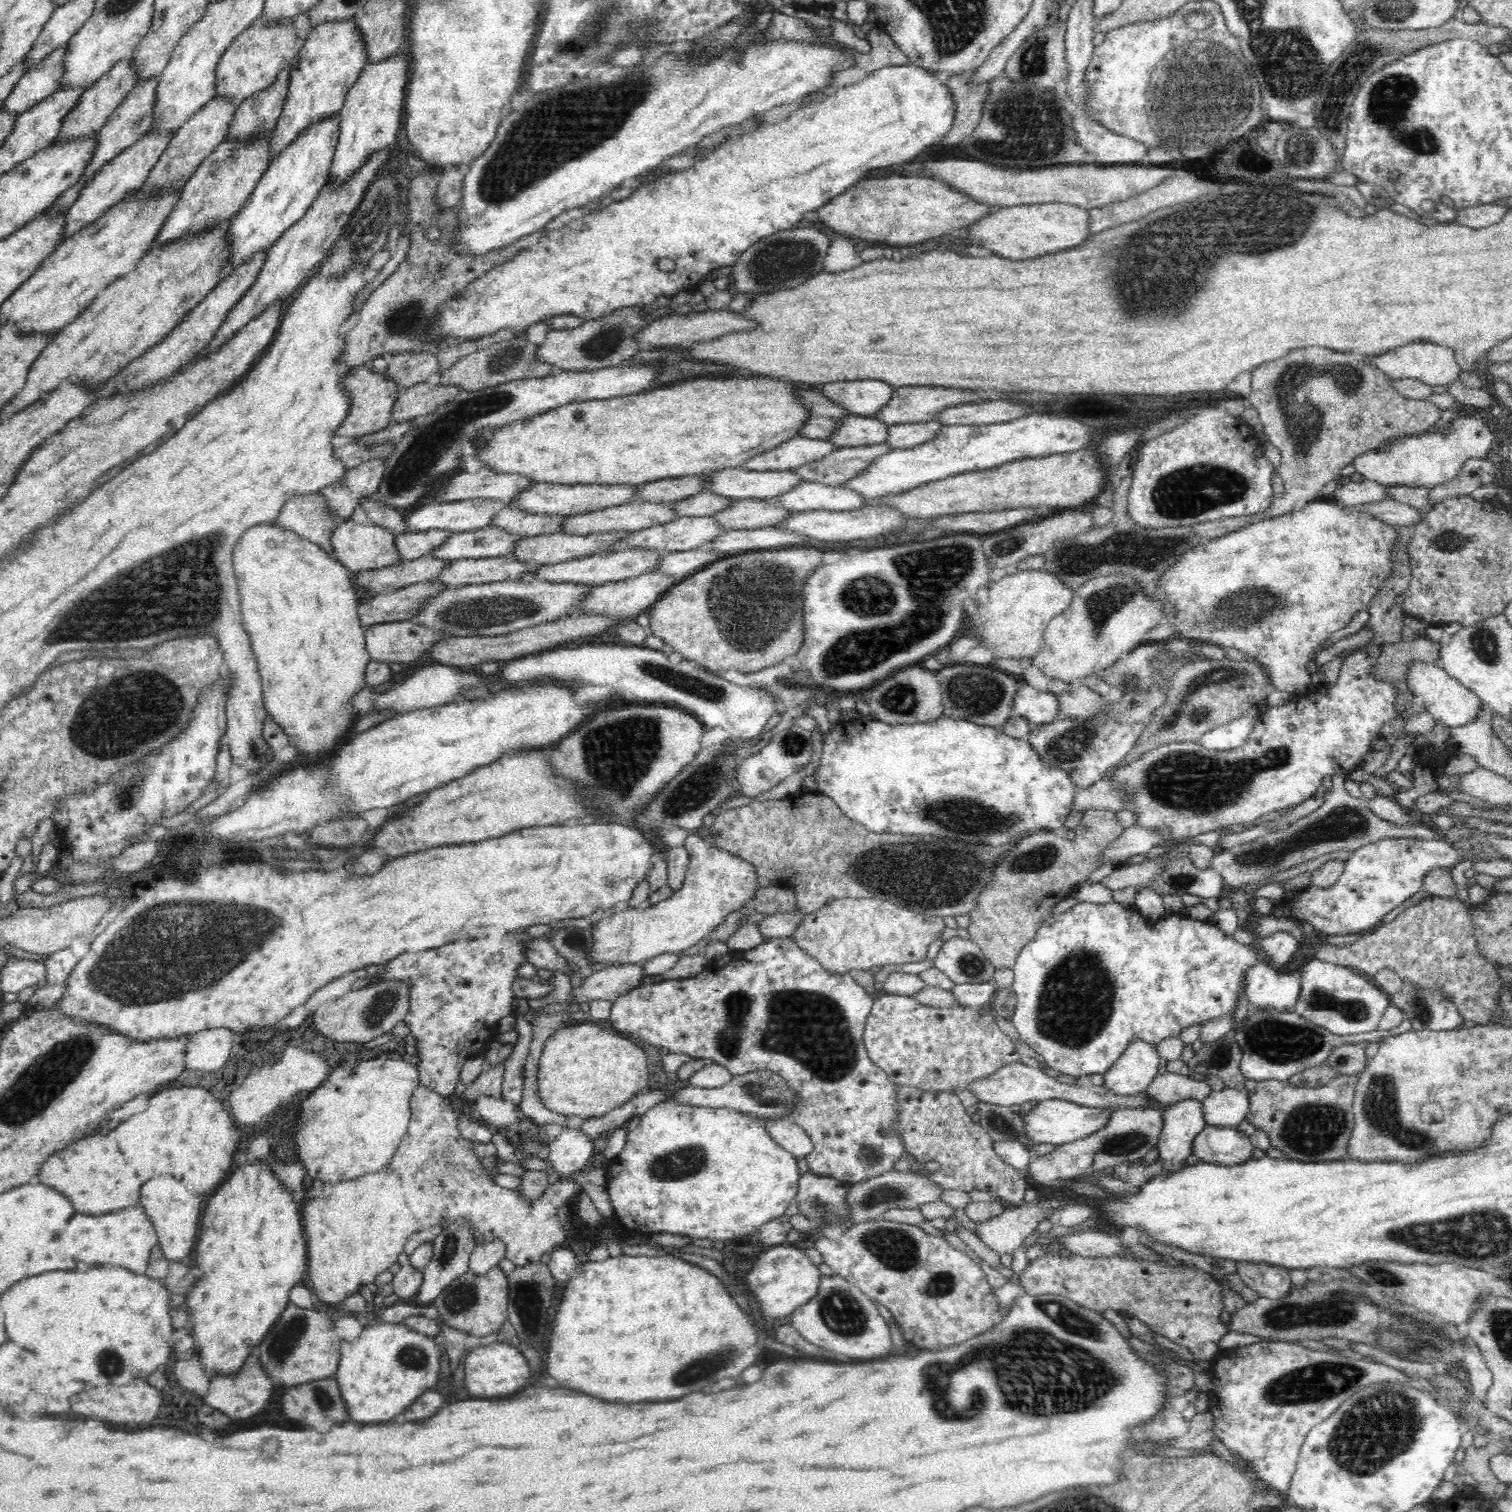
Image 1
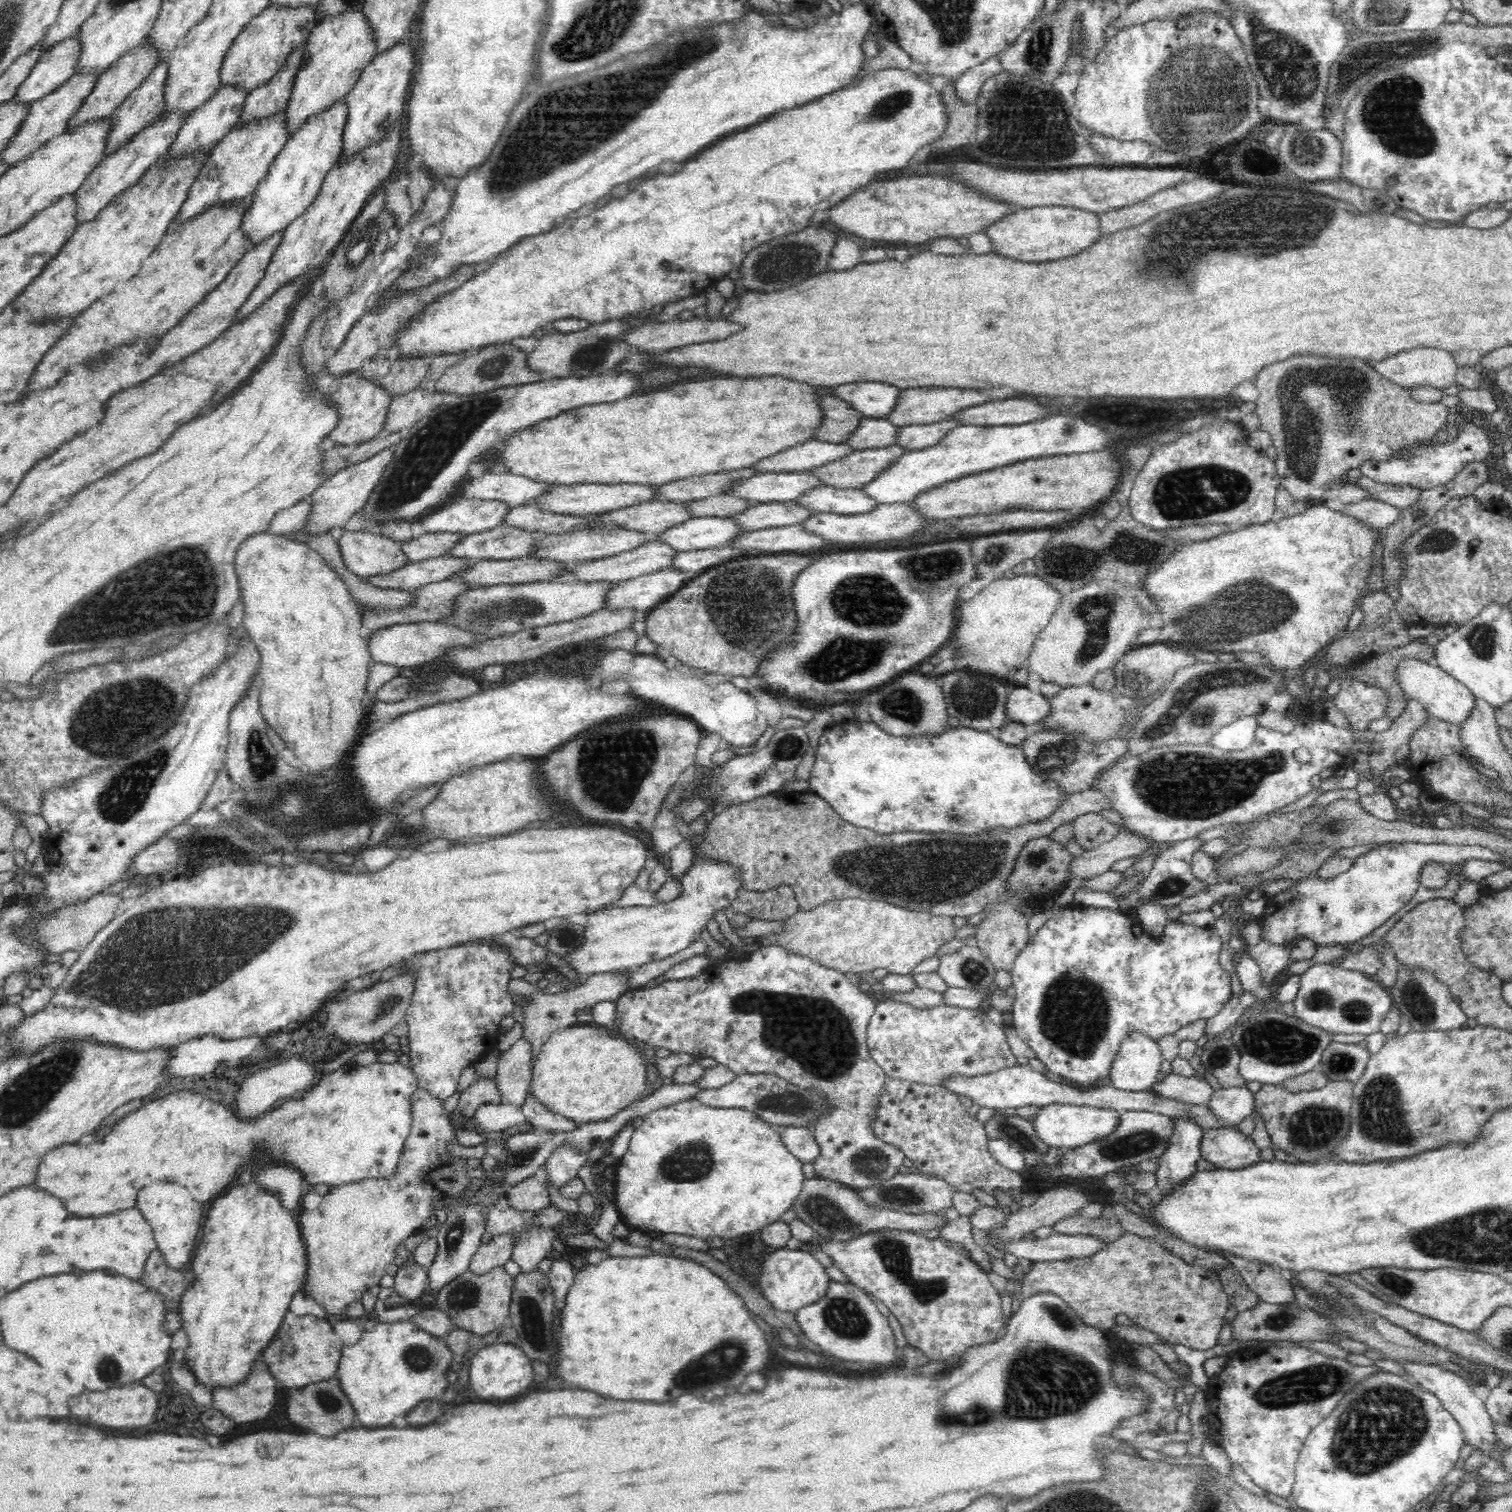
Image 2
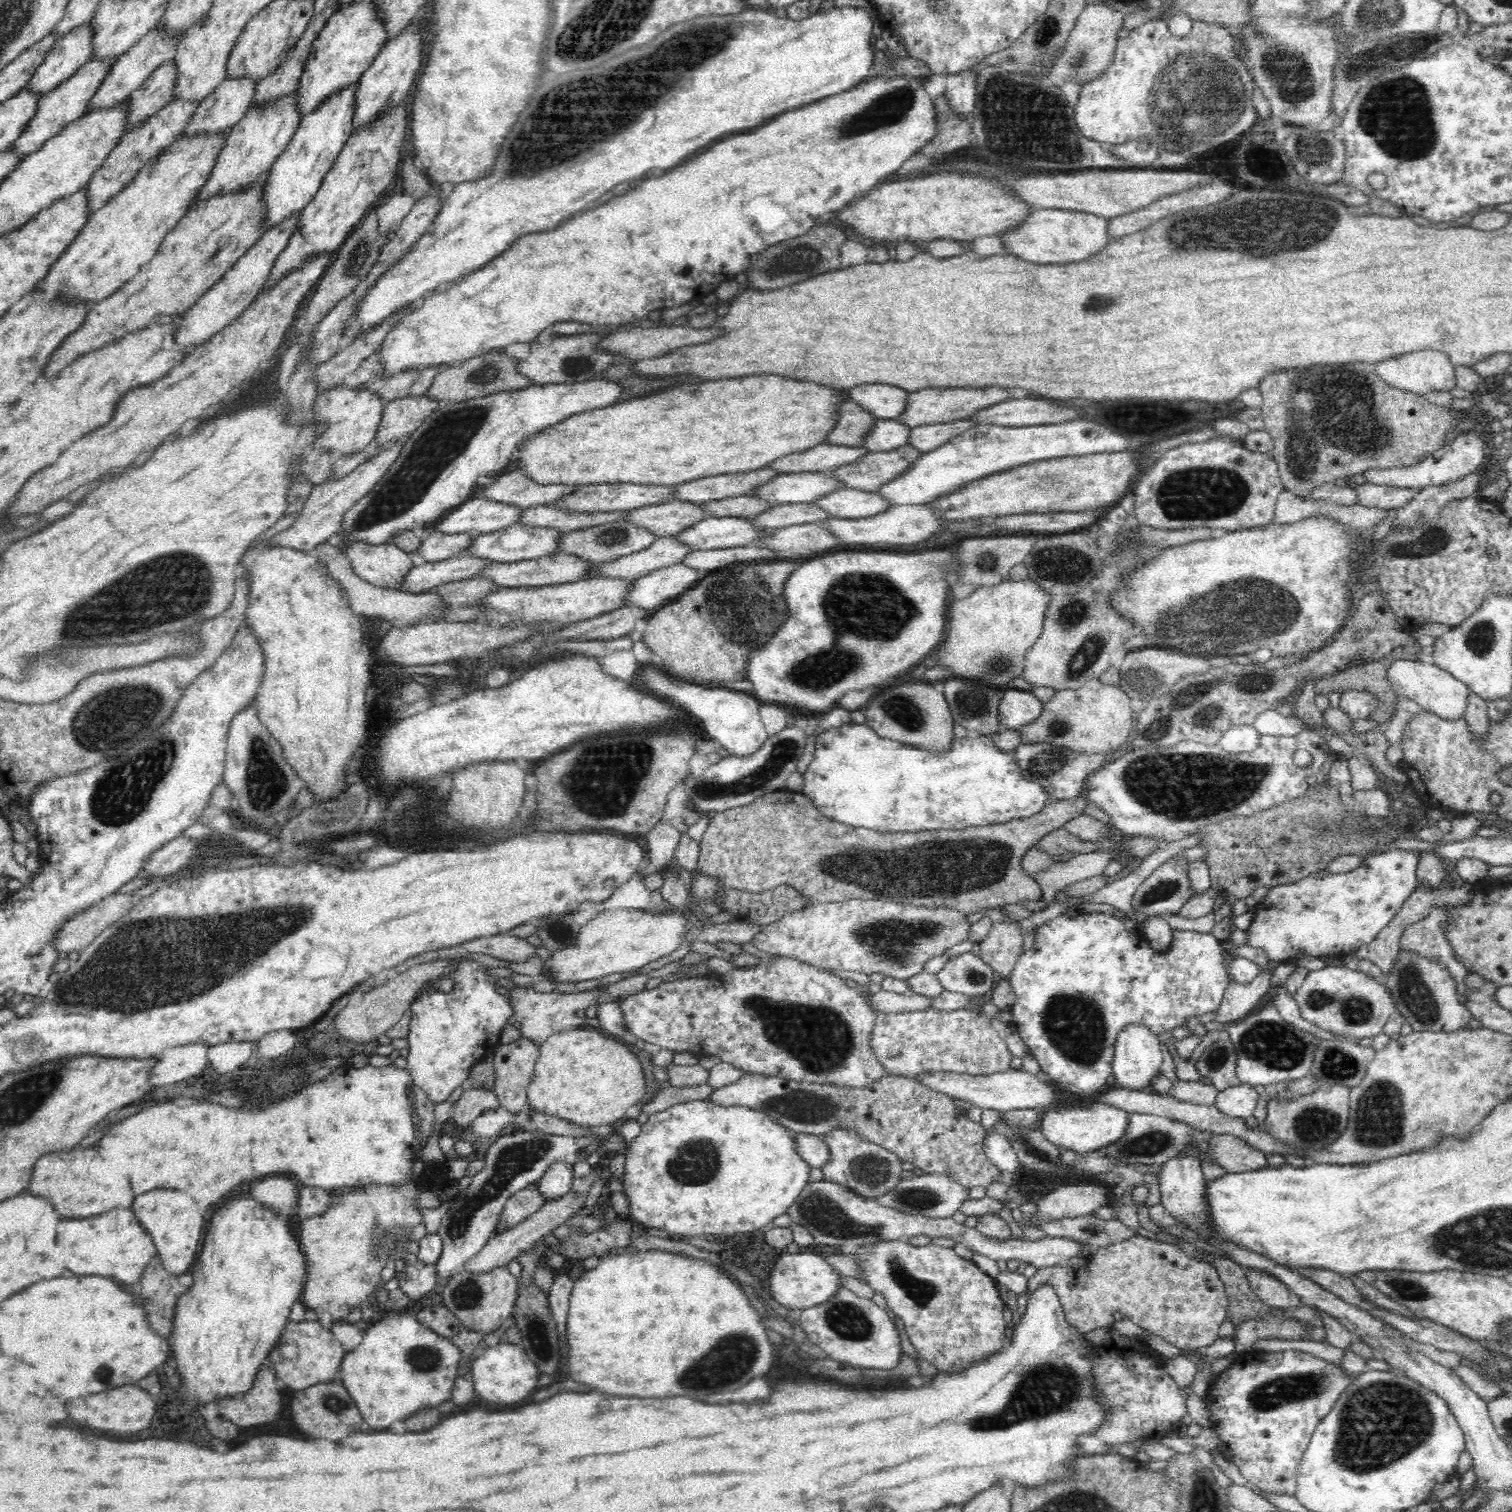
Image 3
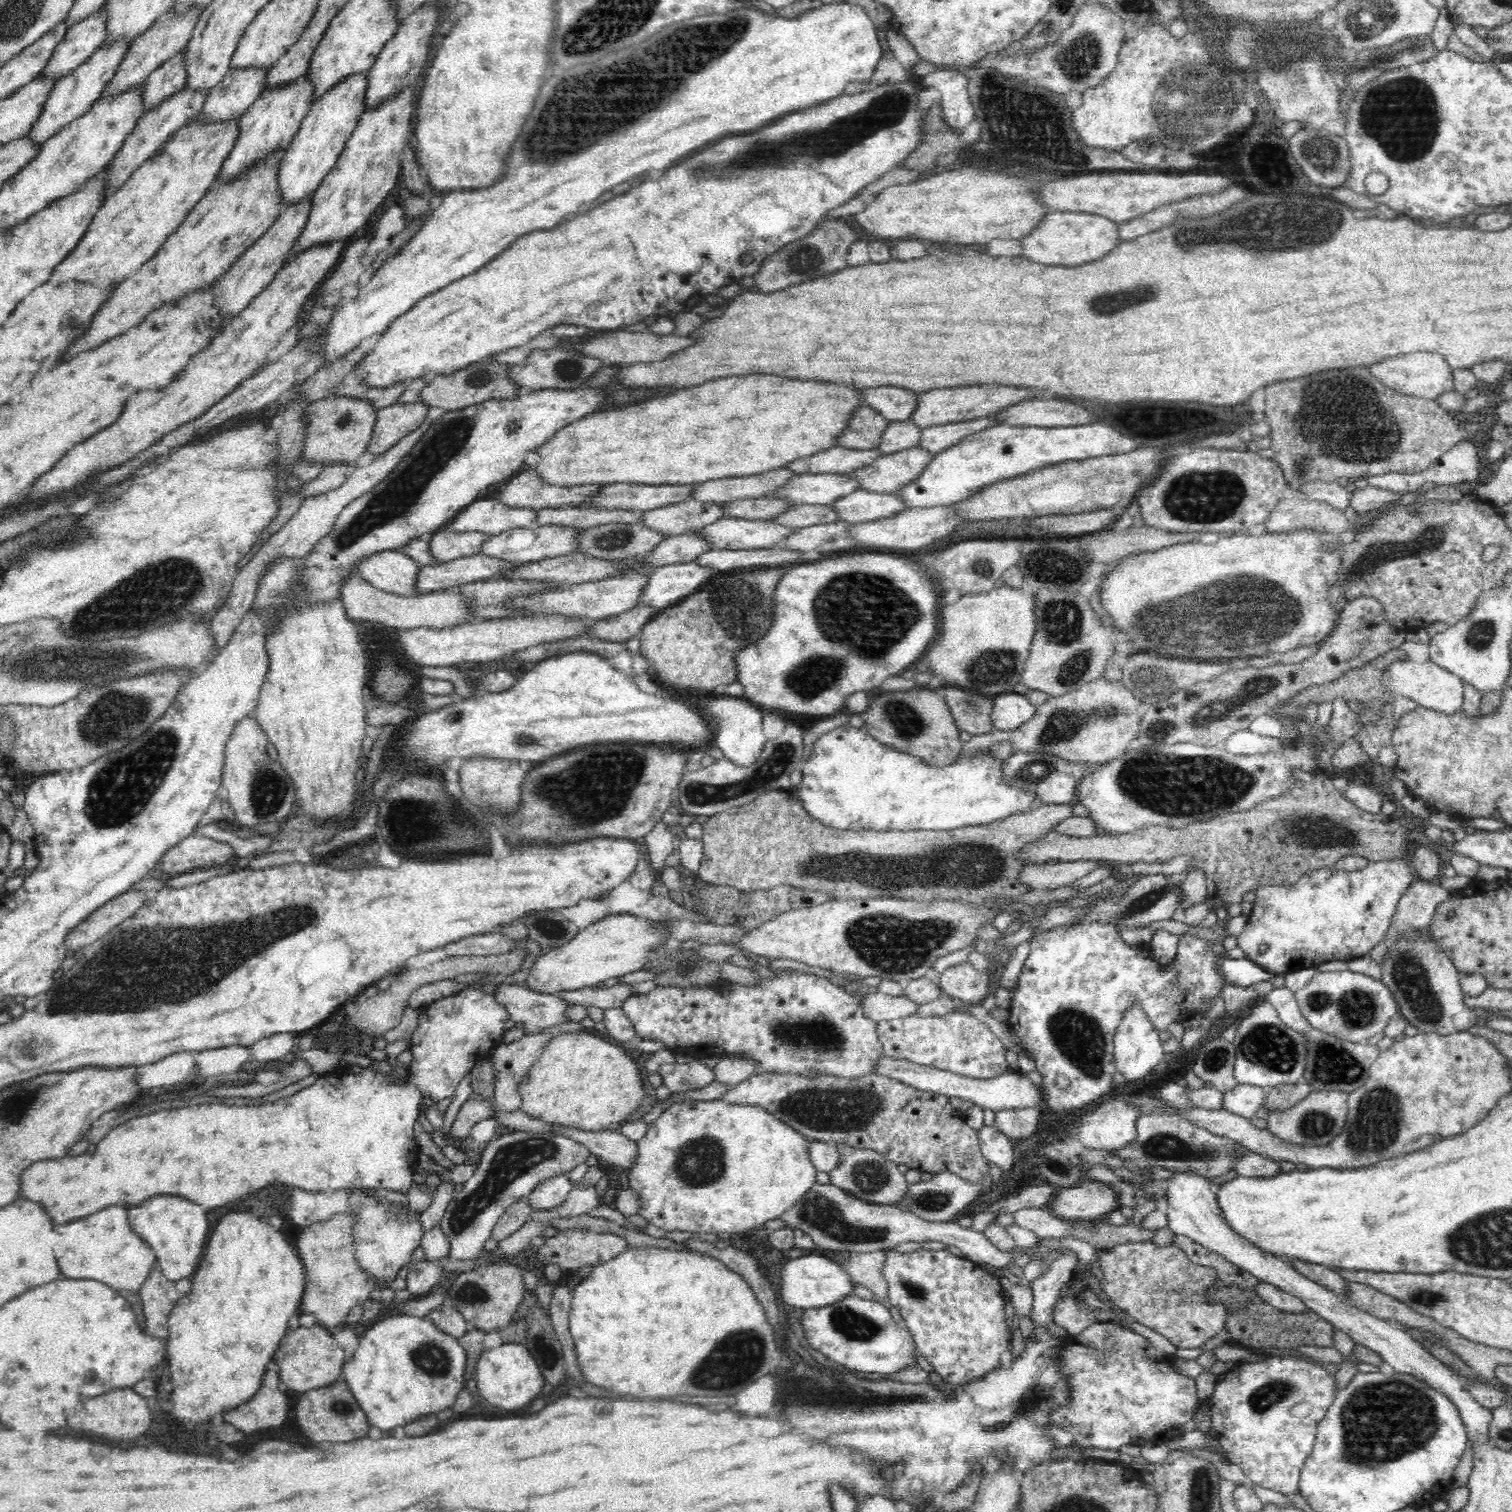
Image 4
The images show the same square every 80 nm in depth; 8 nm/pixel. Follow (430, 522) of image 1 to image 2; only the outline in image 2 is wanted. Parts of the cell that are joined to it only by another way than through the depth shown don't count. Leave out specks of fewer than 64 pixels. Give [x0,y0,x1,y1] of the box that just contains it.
[413,498,510,538]

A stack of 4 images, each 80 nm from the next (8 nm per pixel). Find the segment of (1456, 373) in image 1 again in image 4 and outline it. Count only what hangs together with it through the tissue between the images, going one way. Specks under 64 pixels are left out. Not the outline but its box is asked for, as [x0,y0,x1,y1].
[1369,351,1455,401]

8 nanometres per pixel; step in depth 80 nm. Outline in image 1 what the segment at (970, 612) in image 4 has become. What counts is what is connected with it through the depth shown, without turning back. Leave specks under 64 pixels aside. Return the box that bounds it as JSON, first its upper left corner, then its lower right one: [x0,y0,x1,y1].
[972,569,1074,658]

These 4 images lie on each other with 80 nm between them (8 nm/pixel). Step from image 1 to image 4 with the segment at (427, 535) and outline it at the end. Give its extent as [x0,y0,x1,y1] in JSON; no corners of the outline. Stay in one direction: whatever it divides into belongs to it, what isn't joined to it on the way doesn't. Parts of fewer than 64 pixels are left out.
[429,530,488,563]

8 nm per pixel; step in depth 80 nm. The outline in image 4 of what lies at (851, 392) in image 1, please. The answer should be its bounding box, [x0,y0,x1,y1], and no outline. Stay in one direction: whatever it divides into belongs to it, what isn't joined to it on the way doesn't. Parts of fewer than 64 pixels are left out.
[862,387,918,422]

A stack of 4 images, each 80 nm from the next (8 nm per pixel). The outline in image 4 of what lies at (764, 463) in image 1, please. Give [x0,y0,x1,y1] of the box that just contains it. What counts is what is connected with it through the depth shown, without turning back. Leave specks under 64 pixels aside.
[785,445,884,475]

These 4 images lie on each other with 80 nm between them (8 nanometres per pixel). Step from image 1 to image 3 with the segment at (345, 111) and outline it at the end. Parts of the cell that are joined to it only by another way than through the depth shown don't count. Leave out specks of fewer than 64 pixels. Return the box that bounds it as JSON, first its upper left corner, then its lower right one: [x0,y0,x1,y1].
[352,24,422,133]

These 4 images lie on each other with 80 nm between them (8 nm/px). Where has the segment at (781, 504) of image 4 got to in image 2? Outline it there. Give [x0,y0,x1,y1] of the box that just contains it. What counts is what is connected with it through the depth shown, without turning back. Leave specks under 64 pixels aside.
[687,492,752,517]

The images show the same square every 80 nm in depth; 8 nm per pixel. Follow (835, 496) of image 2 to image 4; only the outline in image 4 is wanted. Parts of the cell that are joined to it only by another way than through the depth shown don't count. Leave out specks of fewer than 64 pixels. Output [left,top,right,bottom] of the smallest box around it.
[829,489,910,523]

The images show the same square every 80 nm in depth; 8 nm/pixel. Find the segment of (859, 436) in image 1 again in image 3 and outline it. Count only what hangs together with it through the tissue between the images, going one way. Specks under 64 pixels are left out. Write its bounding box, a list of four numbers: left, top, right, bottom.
[863,419,912,452]

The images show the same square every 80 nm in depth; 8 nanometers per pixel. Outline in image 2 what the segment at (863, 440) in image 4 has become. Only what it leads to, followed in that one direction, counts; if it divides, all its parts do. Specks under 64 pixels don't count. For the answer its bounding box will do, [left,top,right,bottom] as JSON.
[815,395,864,443]

